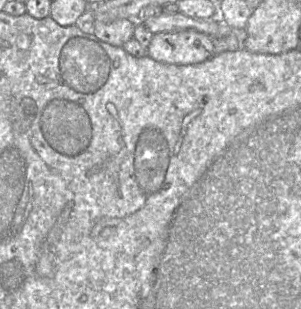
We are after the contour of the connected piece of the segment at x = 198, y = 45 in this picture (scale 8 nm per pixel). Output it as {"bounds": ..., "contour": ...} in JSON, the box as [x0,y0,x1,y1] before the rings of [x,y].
{"bounds":[147,30,215,64],"contour":[[[195,30],[156,33],[152,36],[147,54],[163,63],[197,64],[215,55],[211,39],[208,35]]]}

